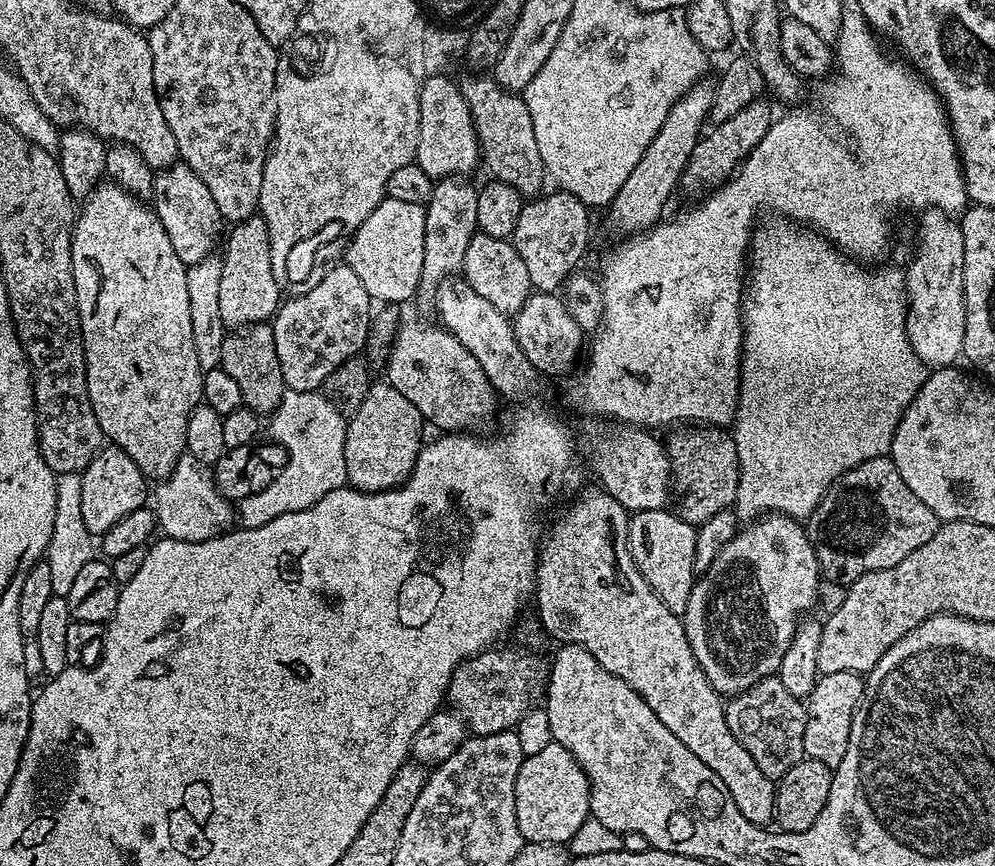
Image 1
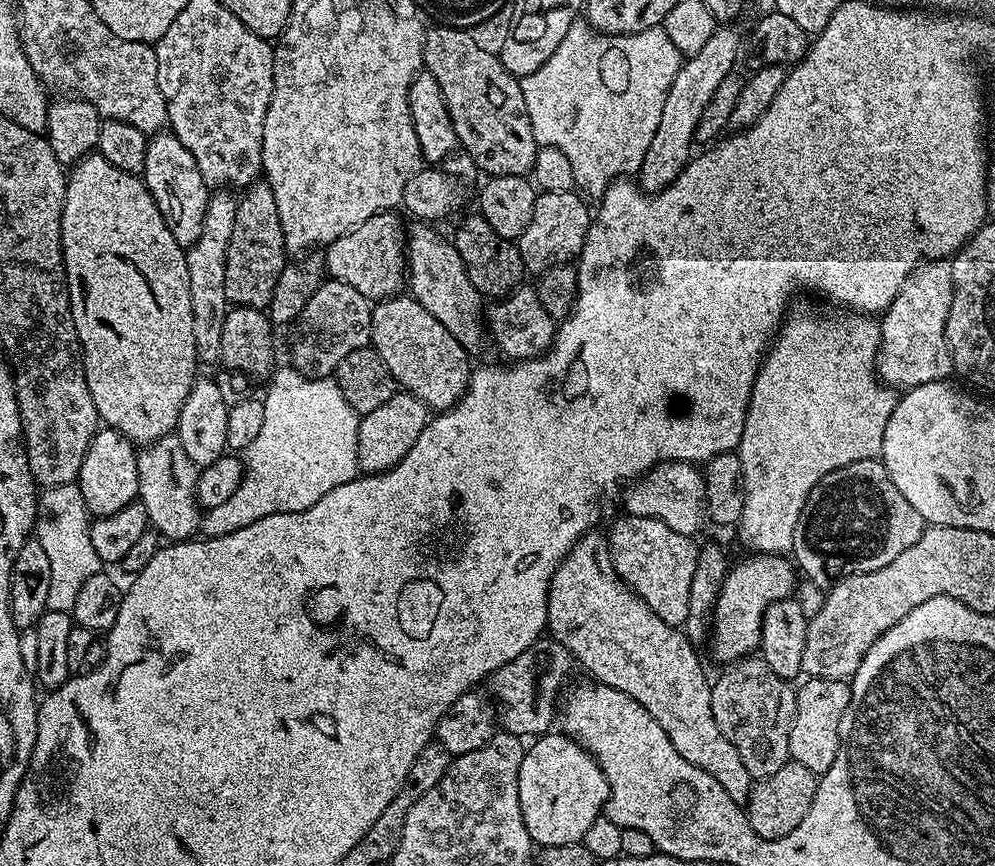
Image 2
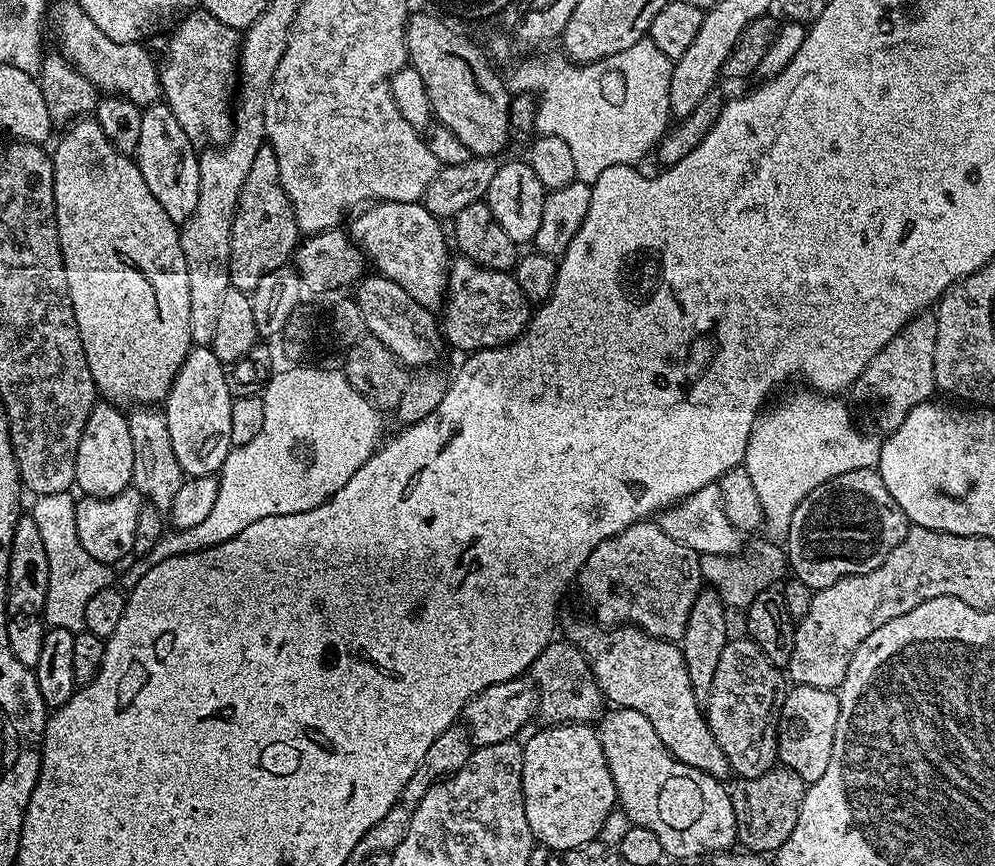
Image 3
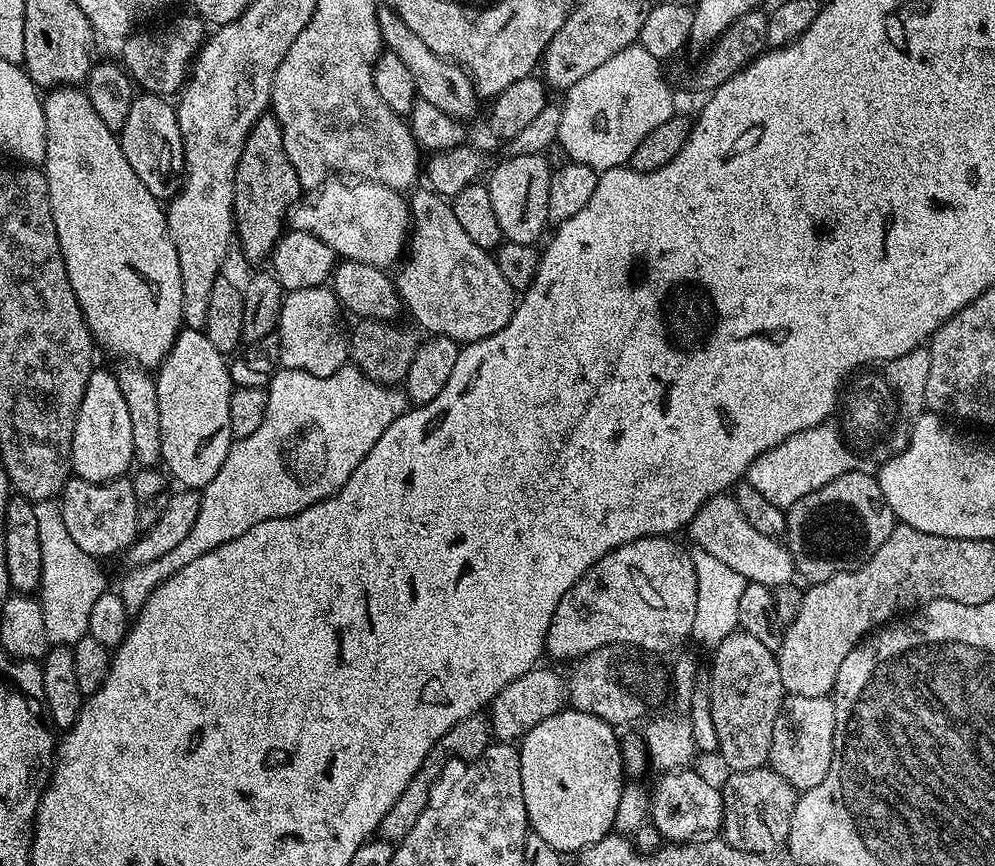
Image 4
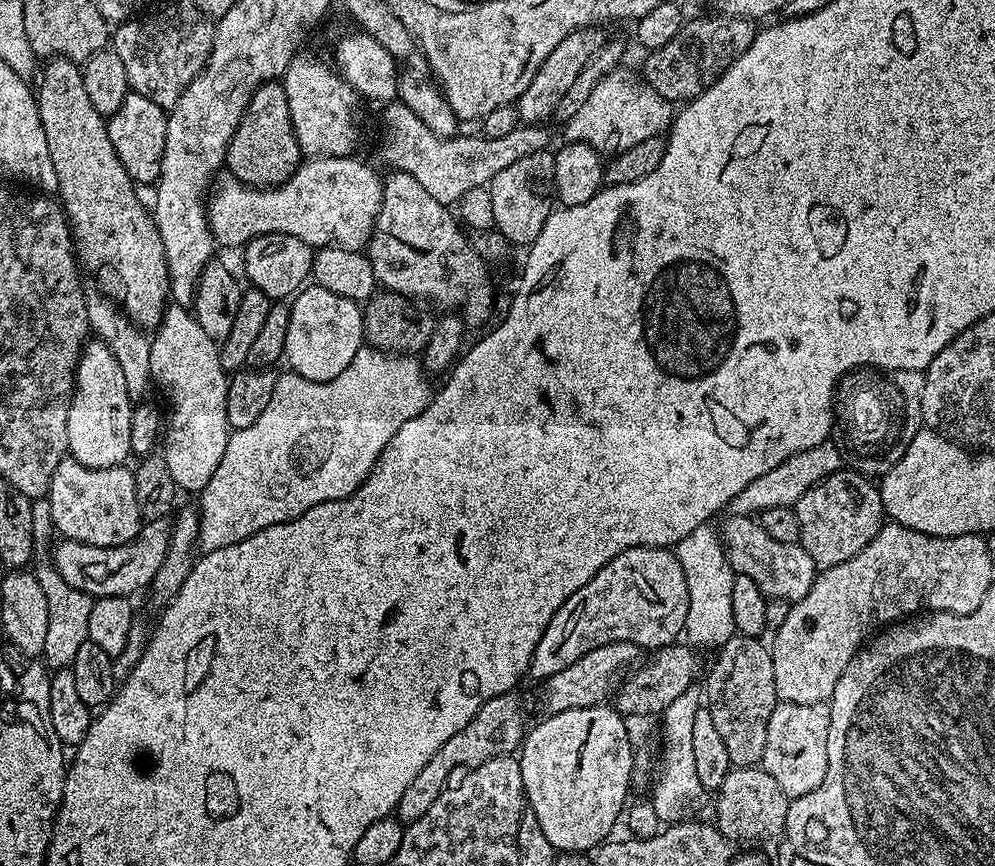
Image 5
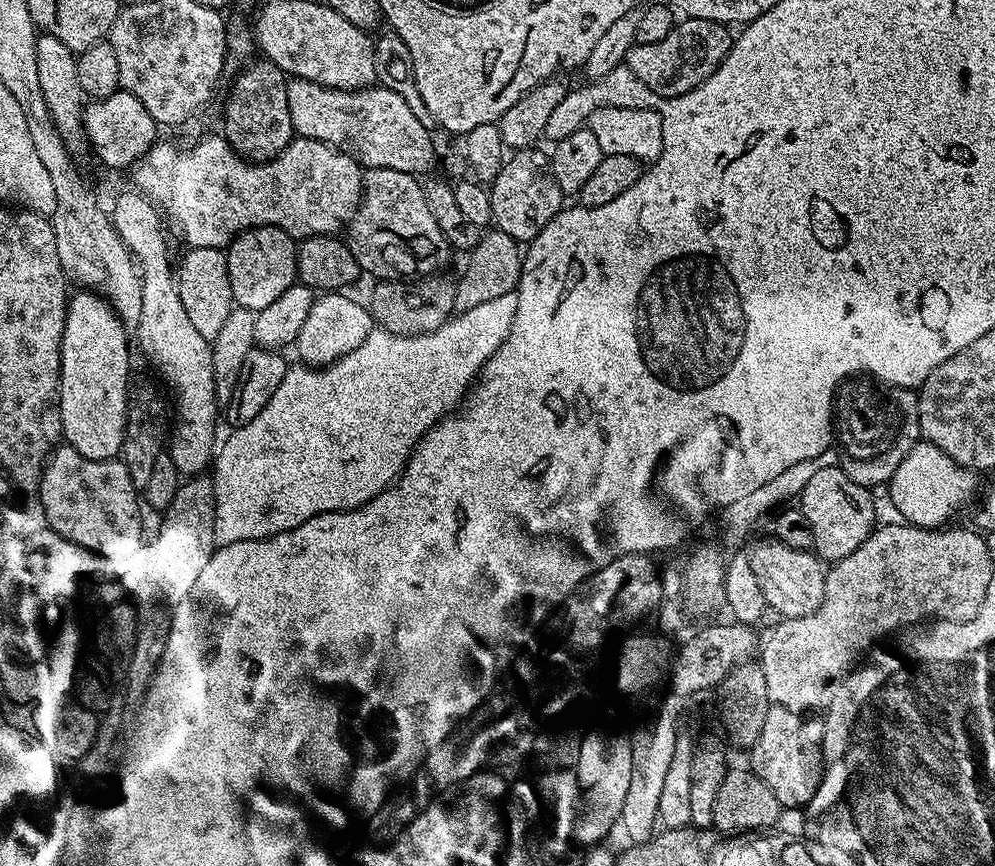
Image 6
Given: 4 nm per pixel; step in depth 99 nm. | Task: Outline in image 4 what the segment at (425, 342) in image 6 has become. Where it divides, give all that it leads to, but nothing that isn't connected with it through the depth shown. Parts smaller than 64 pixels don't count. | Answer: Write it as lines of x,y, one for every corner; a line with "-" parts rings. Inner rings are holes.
351,362
329,377
315,377
281,367
267,381
266,391
268,405
262,426
258,426
254,434
233,443
218,474
214,474
212,481
202,489
198,522
194,522
194,530
182,538
182,548
174,546
174,550
170,550
166,564
172,566
174,571
182,570
182,566
190,566
194,558
202,558
202,554
246,534
246,530
250,530
250,526
258,526
258,522
293,516
314,506
319,500
333,496
348,481
350,474
354,474
358,462
370,454
374,442
382,438
390,422
404,415
410,404
407,395
399,387
372,380

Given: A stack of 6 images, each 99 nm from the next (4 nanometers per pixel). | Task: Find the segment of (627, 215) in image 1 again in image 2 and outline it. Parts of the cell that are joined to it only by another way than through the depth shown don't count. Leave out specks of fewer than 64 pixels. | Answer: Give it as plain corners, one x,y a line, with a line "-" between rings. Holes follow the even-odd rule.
720,26
710,38
710,42
706,42
706,46
698,50
698,54
687,57
681,63
674,82
670,82
666,102
662,102
662,118
658,122
658,130
654,130
654,138
650,138
646,158
642,158
638,183
643,191
649,194
660,192
669,188
678,178
678,174
682,174
682,170
694,155
698,118
702,118
702,110
706,110
710,98
714,98
714,90
718,90
722,78
733,75
735,68
732,67
739,56
739,34
732,26

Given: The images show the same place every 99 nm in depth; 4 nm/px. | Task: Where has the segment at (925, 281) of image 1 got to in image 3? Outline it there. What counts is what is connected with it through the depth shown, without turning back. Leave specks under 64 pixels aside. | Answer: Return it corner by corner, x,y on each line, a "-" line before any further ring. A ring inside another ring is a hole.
921,314
904,327
886,347
874,357
872,367
854,394
868,395
869,399
879,403
881,421
879,429
892,431
910,414
914,406
925,403
931,392
937,391
934,378
934,338
936,337
936,317

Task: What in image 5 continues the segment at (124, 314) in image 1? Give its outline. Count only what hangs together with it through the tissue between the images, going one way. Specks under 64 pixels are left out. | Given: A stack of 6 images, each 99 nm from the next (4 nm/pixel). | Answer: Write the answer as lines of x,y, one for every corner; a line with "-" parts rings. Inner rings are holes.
52,58
39,73
40,92
35,93
36,105
42,118
42,130
46,134
46,146
50,150
50,162
54,162
54,174
58,174
58,200
68,217
70,235
78,249
78,260
88,268
113,268
124,283
123,309
126,315
139,324
141,329
155,330
164,318
164,309
170,303
168,295
168,263
162,246
162,234
158,234
153,213
144,209
137,185
126,174
126,166
114,154
114,146
108,137
105,117
90,106
86,95
86,82
81,65
73,60

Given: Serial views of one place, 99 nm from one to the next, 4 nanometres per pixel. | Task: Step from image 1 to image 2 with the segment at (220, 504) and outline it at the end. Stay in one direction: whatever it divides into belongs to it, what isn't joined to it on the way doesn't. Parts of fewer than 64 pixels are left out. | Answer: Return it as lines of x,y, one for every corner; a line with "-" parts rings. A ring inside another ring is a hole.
169,434
137,451
138,503
146,506
149,525
168,542
193,539
200,532
202,509
196,503
198,465
182,450
180,437

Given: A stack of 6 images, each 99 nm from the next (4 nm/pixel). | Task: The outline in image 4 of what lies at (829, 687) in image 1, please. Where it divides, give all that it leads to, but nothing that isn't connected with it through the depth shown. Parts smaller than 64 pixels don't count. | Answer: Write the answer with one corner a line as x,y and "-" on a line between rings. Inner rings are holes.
785,695
774,734
770,738
768,764
797,790
818,786
834,758
834,706
828,696

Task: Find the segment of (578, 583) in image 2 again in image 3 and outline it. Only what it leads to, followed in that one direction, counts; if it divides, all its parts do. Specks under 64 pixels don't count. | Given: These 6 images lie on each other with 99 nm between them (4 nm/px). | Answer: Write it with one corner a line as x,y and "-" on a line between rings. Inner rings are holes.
588,624
578,625
570,640
587,656
603,699
613,700
611,703
615,707
638,710
638,714
644,714
675,760
723,781
724,775
730,772
728,759
708,729
701,701
694,694
690,674
686,674
684,653
679,643
659,640
631,626
607,628

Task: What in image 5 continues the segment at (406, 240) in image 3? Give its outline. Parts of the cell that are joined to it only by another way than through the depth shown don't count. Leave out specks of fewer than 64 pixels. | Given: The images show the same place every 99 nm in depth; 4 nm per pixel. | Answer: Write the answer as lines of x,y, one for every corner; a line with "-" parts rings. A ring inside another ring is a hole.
355,155
351,156
313,156
305,159
296,168
296,172
284,184
279,184
277,188
250,188
238,178
234,178
231,174
224,174
215,181
214,187
211,189
210,195
207,197
208,206
208,225
212,231
212,237
216,239
217,245
223,248
236,248
249,244
254,238
258,238
262,234
290,234
294,238
298,238
302,242
306,242
309,248
315,250
318,248
345,248
346,250
354,250
355,252
367,249
368,239
372,237
372,231
376,225
378,212
382,206
382,196
384,194
384,182
381,173
376,173
368,164
356,160

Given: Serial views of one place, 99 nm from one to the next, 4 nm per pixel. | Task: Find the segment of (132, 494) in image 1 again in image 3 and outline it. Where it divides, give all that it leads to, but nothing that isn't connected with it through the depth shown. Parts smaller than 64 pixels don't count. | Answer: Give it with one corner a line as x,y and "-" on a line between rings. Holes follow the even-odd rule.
98,402
90,418
86,418
86,430
82,442
78,442
76,459
77,489
81,488
84,496
113,496
126,490
132,484
134,474
134,442
128,425
127,415
119,412
112,402

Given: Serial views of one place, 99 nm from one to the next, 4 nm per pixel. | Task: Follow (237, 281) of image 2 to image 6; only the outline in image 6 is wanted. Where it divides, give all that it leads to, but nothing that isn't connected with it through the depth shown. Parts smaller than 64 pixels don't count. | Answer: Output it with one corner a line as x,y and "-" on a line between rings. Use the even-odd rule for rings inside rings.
263,58
257,64
249,63
236,76
228,101
224,104
224,129
222,135
228,145
246,160
259,162
273,160
294,139
287,101
289,77
278,66

